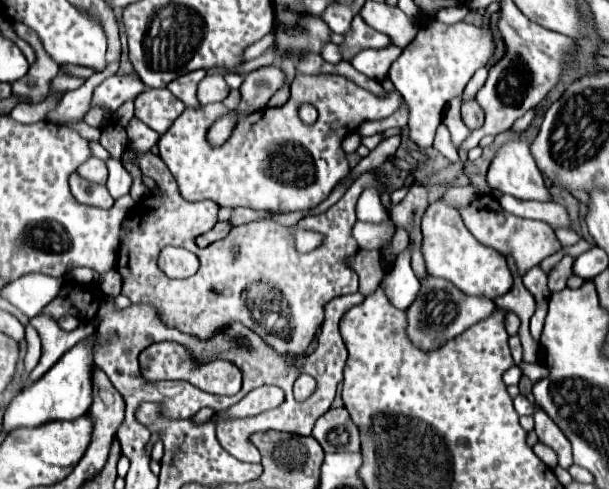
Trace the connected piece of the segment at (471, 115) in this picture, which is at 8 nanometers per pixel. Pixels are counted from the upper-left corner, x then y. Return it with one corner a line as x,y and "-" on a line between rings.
467,101
461,107
461,119
469,129
479,129
483,125
483,115
481,115
481,107
477,107
477,101

